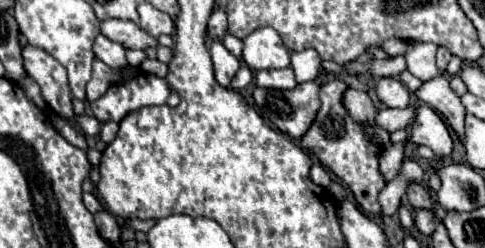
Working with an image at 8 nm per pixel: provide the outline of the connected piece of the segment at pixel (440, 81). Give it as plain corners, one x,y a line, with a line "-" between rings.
435,76
427,82
421,84
421,88
415,92
421,102
431,106
433,110
439,110
451,128
457,132
457,136
463,140
463,118
465,118
465,108
459,100
459,96
451,90
449,80
445,76

